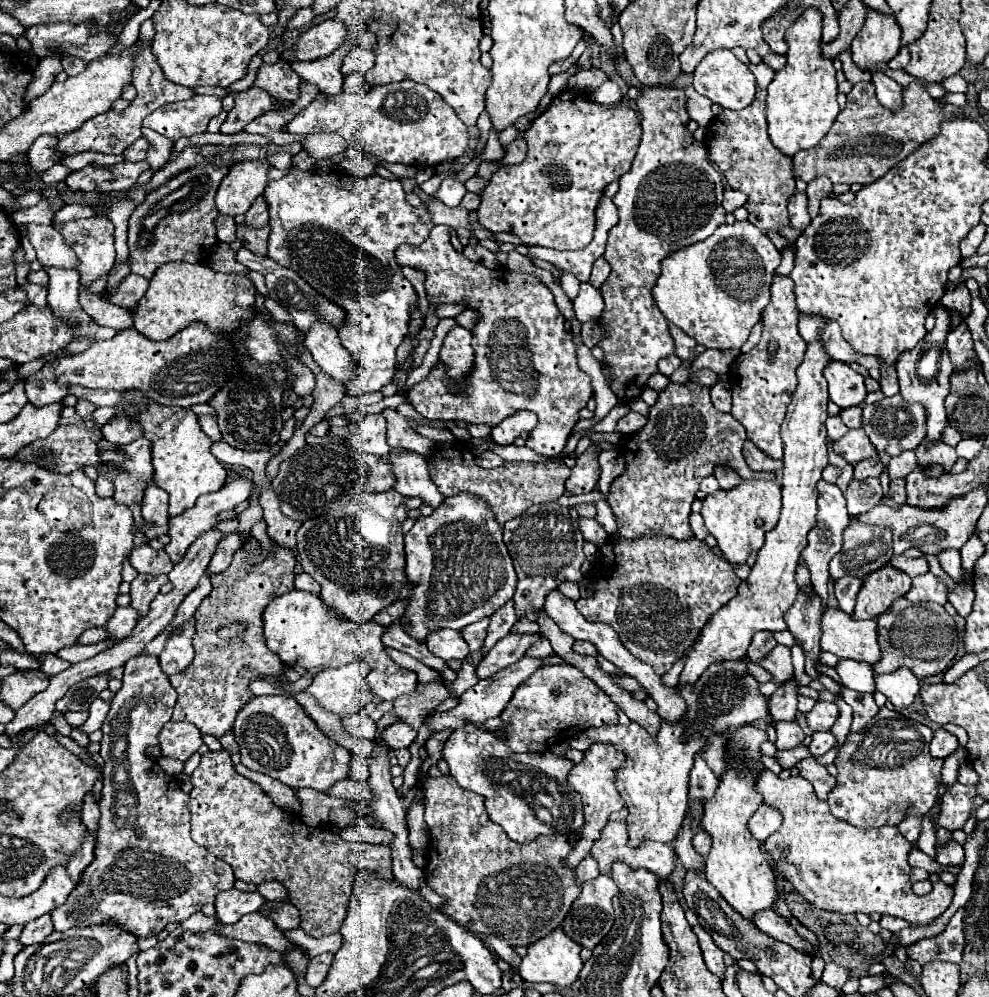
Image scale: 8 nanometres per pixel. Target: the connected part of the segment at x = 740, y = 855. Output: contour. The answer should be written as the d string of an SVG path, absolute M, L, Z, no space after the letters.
M753 724L729 732L729 768L725 768L725 776L721 776L715 796L703 800L703 816L701 816L701 828L713 840L711 852L705 862L707 866L705 876L719 890L719 894L741 916L749 920L753 912L773 908L773 902L777 900L775 872L767 862L765 852L761 850L761 842L753 840L747 828L747 820L763 804L761 794L755 790L755 786L757 786L757 776L765 770L759 752L759 746L765 740L767 732L755 728Z

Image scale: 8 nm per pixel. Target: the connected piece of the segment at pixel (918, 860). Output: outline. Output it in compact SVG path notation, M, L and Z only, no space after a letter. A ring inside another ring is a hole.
M913 848L909 854L909 864L913 864L913 868L923 868L927 872L951 872L951 874L959 874L961 872L961 864L959 866L941 866L937 860L933 860L931 856L927 856L925 852L921 852L919 848Z

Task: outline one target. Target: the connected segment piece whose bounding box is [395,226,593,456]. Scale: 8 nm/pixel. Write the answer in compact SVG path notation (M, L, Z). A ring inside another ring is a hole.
M435 226L427 240L419 246L402 244L395 252L395 260L399 266L411 266L423 270L427 274L427 300L429 304L459 304L465 302L467 308L479 312L479 320L473 326L473 350L475 362L473 370L463 376L461 382L447 378L447 368L441 360L433 364L427 378L409 388L411 406L429 420L465 420L469 424L501 423L513 410L531 410L537 414L537 428L529 432L525 442L527 448L535 450L543 456L557 456L569 438L571 428L579 420L577 412L587 406L587 400L593 396L591 378L579 370L575 360L575 344L573 336L565 332L565 318L553 302L551 290L535 276L525 272L513 272L505 266L499 270L489 270L483 264L475 264L457 252L449 242L449 228Z

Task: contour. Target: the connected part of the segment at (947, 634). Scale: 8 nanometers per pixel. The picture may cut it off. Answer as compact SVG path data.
M897 598L885 614L877 618L877 642L881 648L881 660L873 664L875 674L907 666L917 678L925 678L951 666L951 660L957 654L957 626L941 604L913 604L905 598Z

